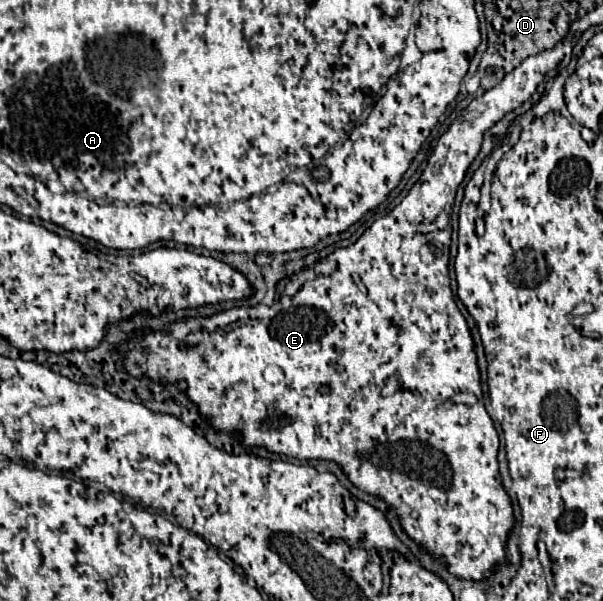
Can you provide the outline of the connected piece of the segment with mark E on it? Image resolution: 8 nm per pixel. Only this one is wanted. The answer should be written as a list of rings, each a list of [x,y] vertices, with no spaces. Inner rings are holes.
[[[553,48],[551,50],[543,50],[535,56],[527,56],[513,72],[509,72],[497,88],[487,90],[483,96],[475,98],[463,112],[461,116],[449,126],[449,130],[439,138],[437,148],[433,150],[433,154],[427,160],[427,168],[423,170],[421,178],[415,182],[415,186],[409,190],[409,194],[403,198],[403,202],[399,206],[395,206],[387,216],[379,218],[369,230],[365,230],[365,234],[351,244],[349,248],[341,248],[335,250],[329,256],[329,264],[337,264],[333,272],[329,274],[321,274],[311,282],[305,282],[301,286],[301,290],[293,296],[279,296],[275,300],[273,306],[253,306],[253,308],[231,308],[219,314],[213,314],[211,318],[199,318],[201,322],[201,330],[197,334],[187,335],[185,341],[169,342],[167,348],[161,348],[160,343],[164,337],[163,332],[141,332],[141,350],[135,350],[135,346],[131,344],[131,340],[123,346],[123,364],[125,368],[133,374],[133,376],[149,376],[155,382],[177,382],[177,380],[185,380],[189,384],[189,398],[199,406],[201,416],[213,424],[215,430],[223,430],[223,432],[237,432],[241,434],[241,442],[245,446],[265,446],[271,452],[277,454],[285,454],[297,460],[307,460],[307,458],[323,458],[323,460],[335,460],[345,474],[349,476],[349,480],[361,488],[367,494],[379,496],[383,498],[387,504],[391,504],[397,514],[399,520],[405,528],[405,532],[419,542],[433,558],[445,558],[447,568],[451,574],[459,576],[459,578],[467,578],[467,580],[481,580],[485,576],[489,576],[489,570],[493,564],[503,562],[505,558],[505,542],[507,536],[513,528],[513,510],[511,510],[511,500],[507,496],[507,492],[503,490],[503,484],[499,480],[499,466],[497,466],[497,450],[499,450],[499,438],[497,438],[497,430],[487,414],[487,410],[483,408],[481,402],[481,384],[479,384],[479,366],[477,366],[477,356],[475,356],[475,342],[471,338],[469,326],[463,318],[463,314],[459,312],[455,300],[453,300],[453,292],[450,288],[449,277],[449,244],[451,244],[451,226],[449,222],[439,222],[437,218],[453,204],[455,200],[455,192],[459,188],[459,184],[465,178],[465,172],[469,168],[469,164],[475,160],[475,156],[479,154],[481,142],[483,142],[483,132],[489,130],[493,124],[497,124],[505,114],[503,112],[511,112],[515,108],[519,108],[523,102],[527,102],[531,98],[531,92],[537,90],[539,82],[545,78],[545,74],[549,70],[553,70],[559,62],[563,60],[563,56],[553,56]],[[429,242],[437,242],[437,252],[441,252],[439,256],[435,256],[433,262],[423,262],[421,260],[421,248]],[[267,366],[279,366],[283,370],[283,380],[277,384],[271,384],[263,378],[263,370]],[[397,376],[397,390],[391,396],[383,396],[383,386],[385,380]],[[323,384],[329,386],[329,392],[323,388]],[[329,404],[347,404],[347,412],[311,412],[311,410],[321,410],[327,408]],[[413,510],[421,510],[419,516]]]

